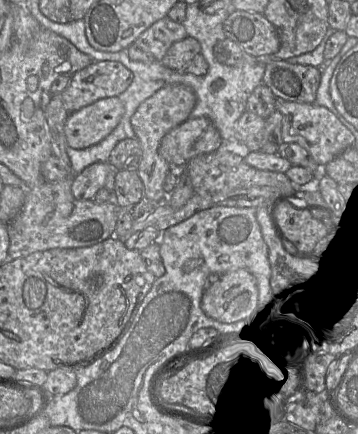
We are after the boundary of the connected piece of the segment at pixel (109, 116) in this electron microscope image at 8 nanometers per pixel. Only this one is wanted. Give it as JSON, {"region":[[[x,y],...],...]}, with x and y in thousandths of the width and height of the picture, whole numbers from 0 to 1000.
{"region":[[[330,221],[285,226],[196,260],[179,293],[187,336],[237,343],[282,327],[330,288],[346,242]]]}

